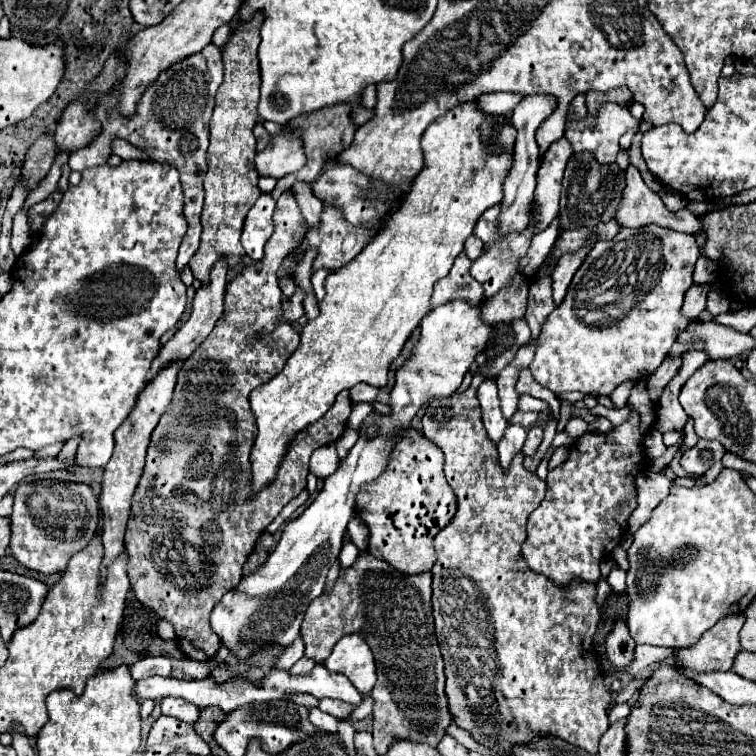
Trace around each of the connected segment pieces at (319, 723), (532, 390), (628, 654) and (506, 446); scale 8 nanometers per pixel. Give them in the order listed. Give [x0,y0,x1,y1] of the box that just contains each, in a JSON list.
[[308,708,338,731],[516,368,550,398],[604,618,636,668],[498,422,526,468]]

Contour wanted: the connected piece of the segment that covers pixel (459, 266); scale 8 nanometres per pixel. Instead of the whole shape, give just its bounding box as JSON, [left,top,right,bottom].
[430,252,484,308]

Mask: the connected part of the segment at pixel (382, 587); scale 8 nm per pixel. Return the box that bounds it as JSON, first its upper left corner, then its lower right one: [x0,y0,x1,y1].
[300,552,452,754]

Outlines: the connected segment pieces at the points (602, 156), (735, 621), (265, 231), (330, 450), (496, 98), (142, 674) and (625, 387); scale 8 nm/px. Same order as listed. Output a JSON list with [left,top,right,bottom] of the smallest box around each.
[[564,104,640,162],[674,614,744,674],[242,196,276,260],[310,444,338,478],[478,92,524,114],[130,656,172,680],[610,380,635,408]]

